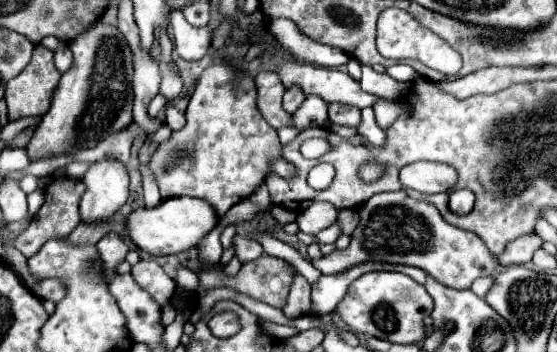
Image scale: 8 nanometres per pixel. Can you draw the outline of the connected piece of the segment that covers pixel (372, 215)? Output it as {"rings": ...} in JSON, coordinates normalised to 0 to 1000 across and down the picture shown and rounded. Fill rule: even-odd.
{"rings":[[[725,537],[668,554],[646,588],[646,611],[646,639],[636,651],[632,690],[625,696],[625,707],[600,707],[592,724],[557,736],[557,747],[578,781],[600,781],[625,764],[625,753],[675,736],[697,747],[747,753],[801,815],[844,821],[851,793],[876,787],[894,770],[887,724],[876,713],[876,702],[855,662],[811,645],[794,622],[783,588],[765,571],[747,571],[732,560]],[[750,588],[772,588],[776,605],[747,605]]]}

